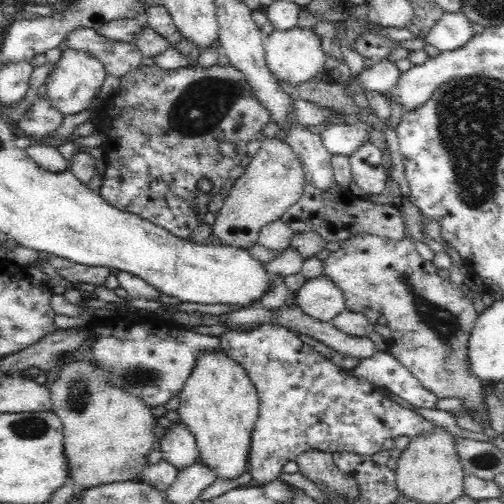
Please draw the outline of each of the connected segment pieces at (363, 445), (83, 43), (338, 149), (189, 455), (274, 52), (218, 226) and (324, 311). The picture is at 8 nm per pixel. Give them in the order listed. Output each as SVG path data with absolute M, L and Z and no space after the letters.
M280 324L255 325L250 332L226 332L219 340L221 350L247 370L258 390L259 413L246 456L246 471L250 473L252 481L254 480L254 486L262 488L269 482L274 482L284 473L284 465L296 461L296 457L302 452L318 450L372 455L375 451L382 450L382 443L386 438L409 436L412 439L422 432L430 432L430 428L435 426L416 412L402 408L392 398L382 394L382 388L354 376L350 370L320 355Z
M79 28L65 38L70 49L97 56L105 65L107 74L121 77L141 65L144 57L136 45L122 40L110 40L93 28Z
M333 124L320 135L330 154L342 154L349 157L357 148L369 141L369 132L354 124Z
M181 418L171 421L158 440L163 452L163 459L177 469L184 468L186 464L192 464L196 458L199 458L195 436Z
M292 26L290 30L274 30L267 37L263 37L263 48L266 65L273 72L277 80L285 80L290 84L300 84L310 80L324 65L327 52L322 49L321 38L313 29Z
M277 135L263 137L260 149L252 156L245 173L237 179L229 191L224 192L226 200L216 215L213 234L222 245L236 249L248 249L258 243L259 230L282 215L302 198L305 187L305 172L297 153L285 140Z
M324 274L308 279L297 295L296 306L312 319L324 323L331 322L346 309L344 291Z

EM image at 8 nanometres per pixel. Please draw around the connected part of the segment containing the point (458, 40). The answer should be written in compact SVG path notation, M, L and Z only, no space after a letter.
M444 11L442 18L425 35L425 45L435 46L442 53L465 46L474 35L472 23L464 13Z

